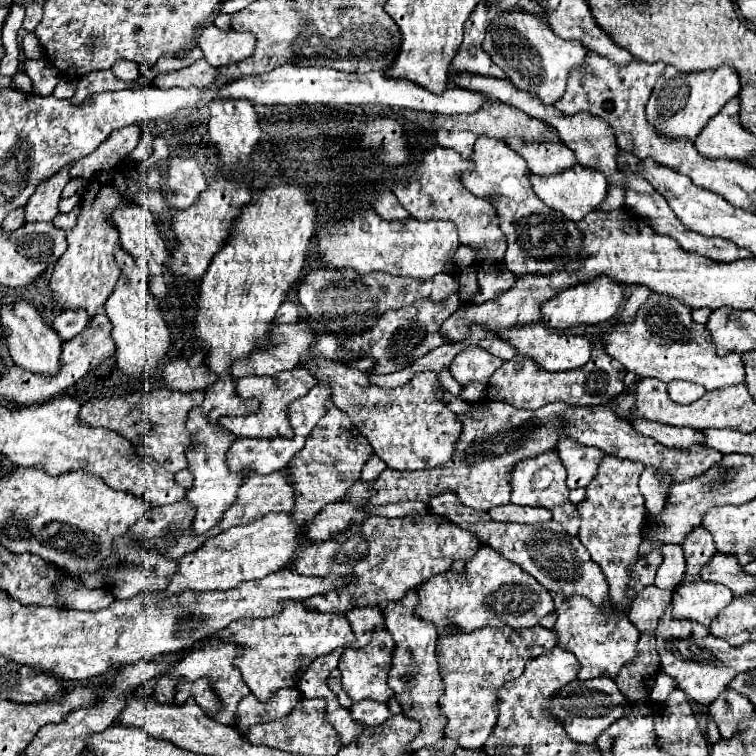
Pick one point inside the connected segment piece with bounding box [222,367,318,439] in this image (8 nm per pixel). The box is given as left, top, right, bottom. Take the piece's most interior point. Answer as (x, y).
(276, 393)

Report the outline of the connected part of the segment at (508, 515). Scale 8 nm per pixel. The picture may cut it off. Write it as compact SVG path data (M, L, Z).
M514 503L494 507L488 513L496 521L510 521L510 523L546 523L552 519L552 513L542 507L520 507Z

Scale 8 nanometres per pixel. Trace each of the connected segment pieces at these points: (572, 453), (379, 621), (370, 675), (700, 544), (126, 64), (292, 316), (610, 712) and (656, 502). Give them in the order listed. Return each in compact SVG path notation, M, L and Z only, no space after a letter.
M562 437L556 451L566 465L566 483L570 489L585 488L596 476L598 465L606 455L602 449L582 445L578 441L572 441L570 437Z
M354 607L346 611L346 617L354 631L355 636L368 632L372 635L376 629L384 629L384 613L380 607Z
M378 631L374 635L374 639L362 649L352 649L352 647L344 649L338 669L342 675L342 687L350 695L352 701L372 699L372 701L386 703L392 697L392 689L388 687L388 673L392 667L392 651L394 651L394 639L390 637L388 631Z
M700 525L698 529L692 529L686 535L682 549L684 549L684 559L686 559L686 573L680 585L686 585L700 579L700 571L706 565L706 561L710 561L716 555L716 545L714 545L712 533L708 533L708 529Z
M120 59L112 65L112 73L122 81L136 81L140 77L138 65L134 61L124 61L124 59Z
M285 301L280 307L280 311L277 312L274 319L274 324L288 324L296 323L300 319L300 313L298 313L298 307L296 303Z
M596 677L588 681L576 679L576 681L570 681L570 685L564 685L556 693L554 705L550 707L550 711L560 721L564 721L564 729L572 741L592 745L600 737L602 729L608 729L614 721L618 721L624 715L624 701L626 697L620 693L620 689L610 677Z
M644 469L644 473L640 475L640 493L644 495L644 505L646 505L646 515L654 517L660 513L660 509L664 509L664 495L666 489L664 485L656 479L654 469Z

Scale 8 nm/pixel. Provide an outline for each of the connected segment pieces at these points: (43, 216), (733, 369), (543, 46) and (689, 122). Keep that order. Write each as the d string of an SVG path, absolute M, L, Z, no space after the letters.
M68 167L50 177L50 181L42 181L42 185L38 185L38 193L34 193L34 197L30 197L30 201L24 207L24 223L52 221L54 215L58 213L60 193L68 181Z
M652 293L648 297L646 305L642 305L632 325L606 329L590 327L588 335L600 339L606 345L608 355L620 361L626 371L632 371L638 377L656 377L664 383L692 381L700 383L706 391L720 391L746 379L742 355L728 353L720 357L708 329L694 323L690 309L686 309L686 305L682 305L678 299L660 293Z
M524 11L498 13L486 29L484 49L516 89L536 93L544 105L554 105L562 97L570 73L584 65L588 55L582 41L566 41L558 37L544 21Z
M666 67L664 75L656 81L656 87L646 105L646 119L666 139L694 141L706 123L738 95L740 77L730 67L706 69L704 73L682 73L674 67Z

